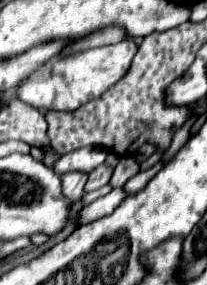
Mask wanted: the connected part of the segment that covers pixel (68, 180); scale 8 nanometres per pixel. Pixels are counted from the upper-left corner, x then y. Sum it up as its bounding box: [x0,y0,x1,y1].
[62,172,88,202]

